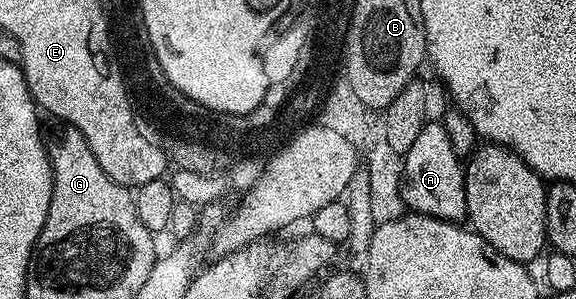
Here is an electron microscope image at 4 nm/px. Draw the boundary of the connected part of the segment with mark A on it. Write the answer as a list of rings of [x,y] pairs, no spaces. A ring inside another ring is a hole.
[[[427,121],[412,147],[402,156],[403,206],[416,215],[432,215],[450,223],[459,223],[467,218],[465,201],[465,165],[453,151],[449,136],[442,122]]]

